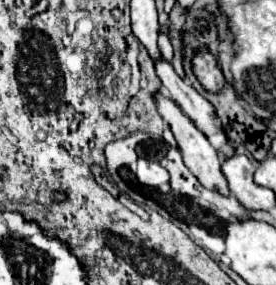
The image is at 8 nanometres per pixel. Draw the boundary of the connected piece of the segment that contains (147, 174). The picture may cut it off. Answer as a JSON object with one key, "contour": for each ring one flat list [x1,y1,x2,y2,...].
{"contour":[[139,158,134,171,135,177,143,185,169,190,169,174,160,163,146,158]]}

